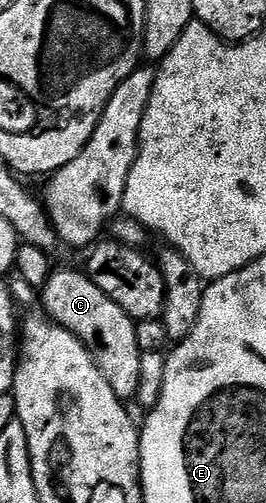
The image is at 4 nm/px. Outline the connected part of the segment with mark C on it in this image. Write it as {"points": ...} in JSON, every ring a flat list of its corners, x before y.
{"points":[[52,269,47,282,41,287,41,310,50,321,81,339,101,376,109,380,109,388,113,388,118,398,131,400,136,397,143,355,137,344,136,319,117,308,117,304,113,304,113,300,109,300,109,296,105,296,105,292,101,292,101,288,97,288,82,269]]}

